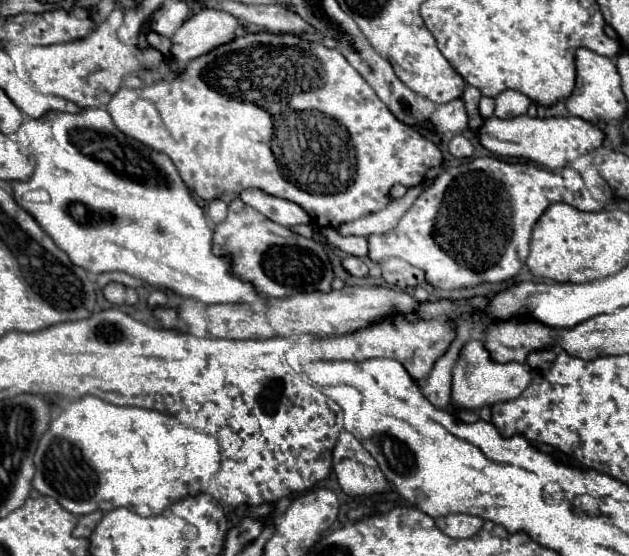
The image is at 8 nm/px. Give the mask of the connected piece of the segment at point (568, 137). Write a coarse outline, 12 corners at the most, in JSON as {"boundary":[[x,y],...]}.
{"boundary":[[580,117],[484,119],[474,131],[498,157],[548,169],[598,149]]}

